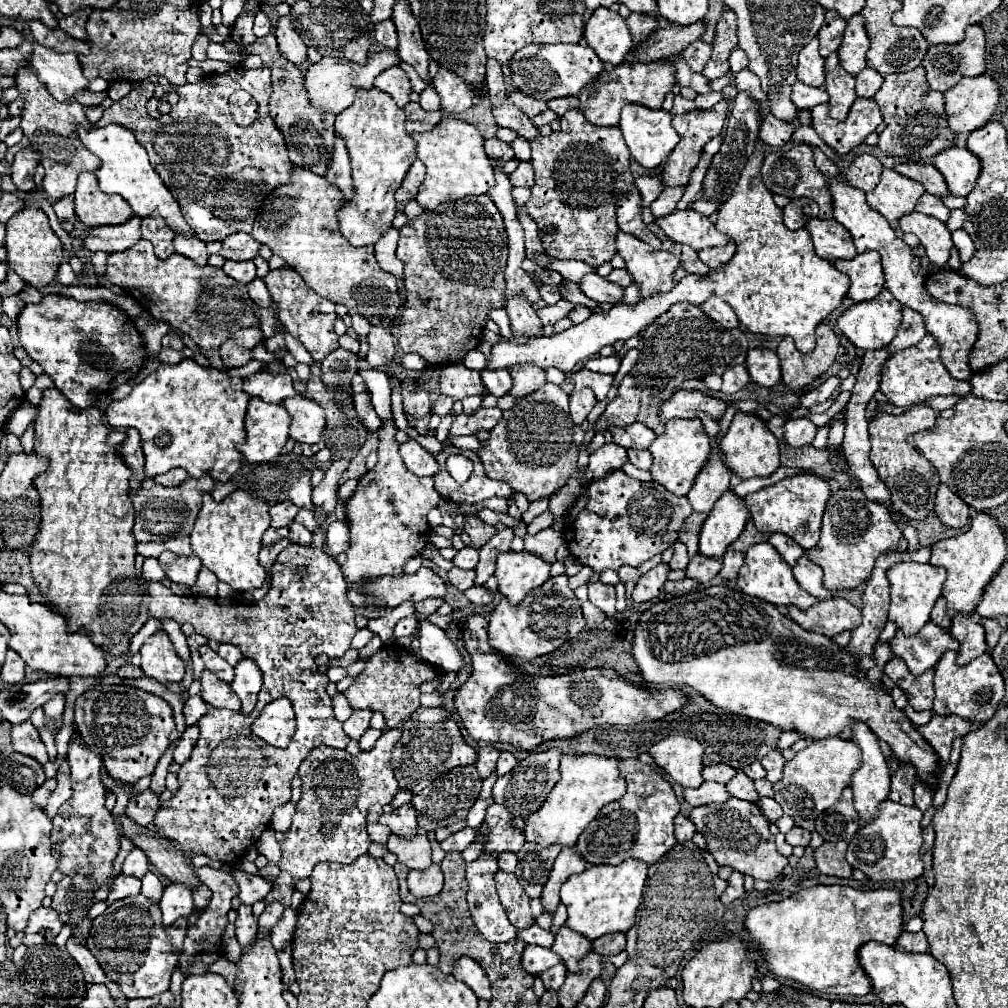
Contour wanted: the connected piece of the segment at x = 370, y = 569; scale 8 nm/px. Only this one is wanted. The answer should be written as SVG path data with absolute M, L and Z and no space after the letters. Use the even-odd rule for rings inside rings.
M384 423L378 429L378 435L378 463L358 481L356 493L346 503L346 523L350 527L352 543L346 551L342 575L350 585L362 583L368 577L402 575L402 565L428 545L430 525L426 515L440 501L432 477L416 477L406 471L398 453L398 441L394 439L396 425Z

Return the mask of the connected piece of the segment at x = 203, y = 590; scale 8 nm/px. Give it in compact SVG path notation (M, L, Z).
M202 567L200 573L198 573L198 579L196 579L196 583L190 587L190 591L192 591L194 595L214 597L214 595L216 595L216 587L218 587L218 577L216 577L212 571L208 571L206 567Z

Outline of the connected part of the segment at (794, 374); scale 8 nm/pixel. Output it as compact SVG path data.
M820 323L816 327L816 343L818 345L812 353L802 355L790 337L784 337L780 341L776 353L780 357L782 381L790 389L804 389L834 363L838 351L838 335L826 323Z

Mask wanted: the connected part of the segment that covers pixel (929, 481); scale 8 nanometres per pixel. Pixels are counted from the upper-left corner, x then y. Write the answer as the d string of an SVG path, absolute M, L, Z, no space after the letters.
M928 405L914 407L902 415L886 415L876 411L876 417L872 419L868 433L870 433L870 459L872 465L878 471L878 477L884 481L884 485L890 489L890 501L892 505L908 519L924 519L932 513L936 489L940 485L938 473L934 471L932 463L926 461L914 447L906 443L906 437L924 429L930 429L936 423L936 411Z

